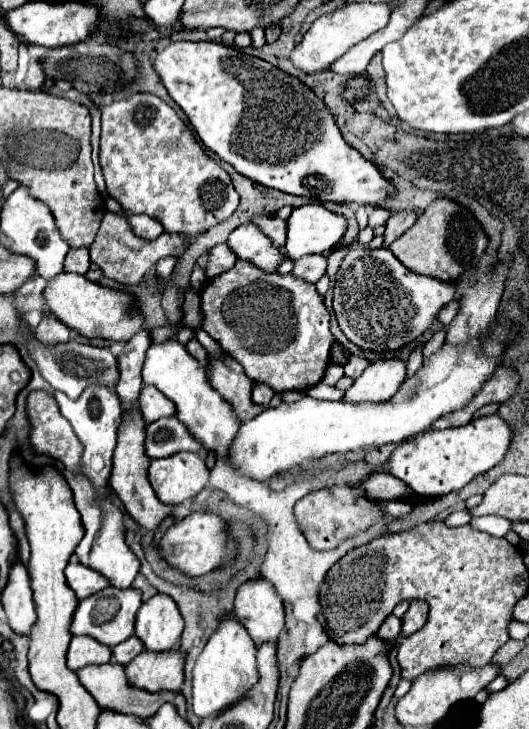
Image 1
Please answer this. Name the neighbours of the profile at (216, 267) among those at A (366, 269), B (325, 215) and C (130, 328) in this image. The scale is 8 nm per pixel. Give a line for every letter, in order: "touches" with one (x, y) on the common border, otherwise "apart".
A: apart
B: apart
C: apart

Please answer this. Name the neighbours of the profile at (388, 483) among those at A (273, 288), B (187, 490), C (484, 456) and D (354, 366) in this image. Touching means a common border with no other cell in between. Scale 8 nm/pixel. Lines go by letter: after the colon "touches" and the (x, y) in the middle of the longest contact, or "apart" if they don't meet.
A: apart
B: apart
C: touches (399, 479)
D: apart

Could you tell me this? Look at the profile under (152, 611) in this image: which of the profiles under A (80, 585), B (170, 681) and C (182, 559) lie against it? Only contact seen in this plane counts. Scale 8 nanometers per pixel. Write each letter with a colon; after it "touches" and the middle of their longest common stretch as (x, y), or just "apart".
A: apart
B: touches (162, 651)
C: apart

